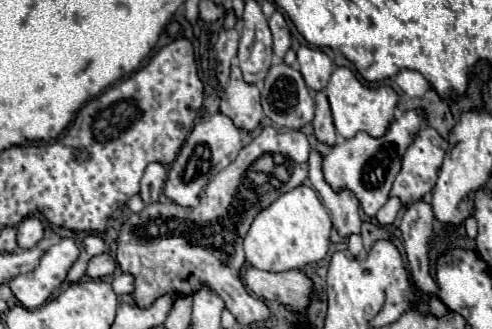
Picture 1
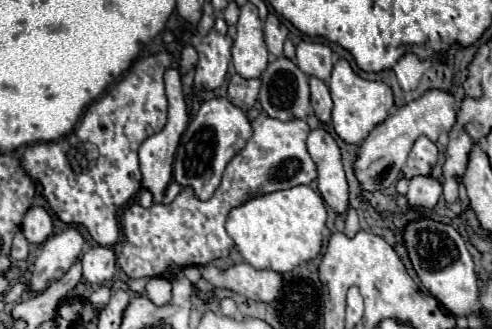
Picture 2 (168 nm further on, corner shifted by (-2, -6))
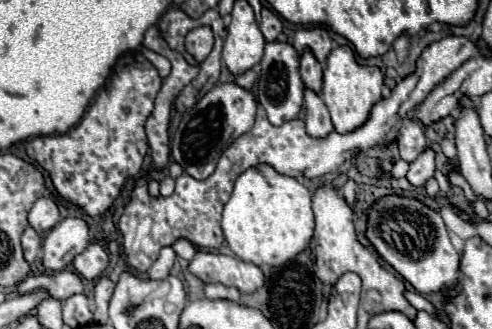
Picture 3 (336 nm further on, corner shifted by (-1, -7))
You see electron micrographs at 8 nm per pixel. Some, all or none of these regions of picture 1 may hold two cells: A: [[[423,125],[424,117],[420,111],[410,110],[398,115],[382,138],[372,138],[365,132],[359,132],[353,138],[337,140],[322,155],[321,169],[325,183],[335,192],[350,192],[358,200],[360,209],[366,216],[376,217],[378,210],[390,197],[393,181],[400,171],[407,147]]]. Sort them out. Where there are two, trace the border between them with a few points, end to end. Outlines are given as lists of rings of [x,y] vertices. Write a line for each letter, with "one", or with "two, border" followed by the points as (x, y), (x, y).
A: one

